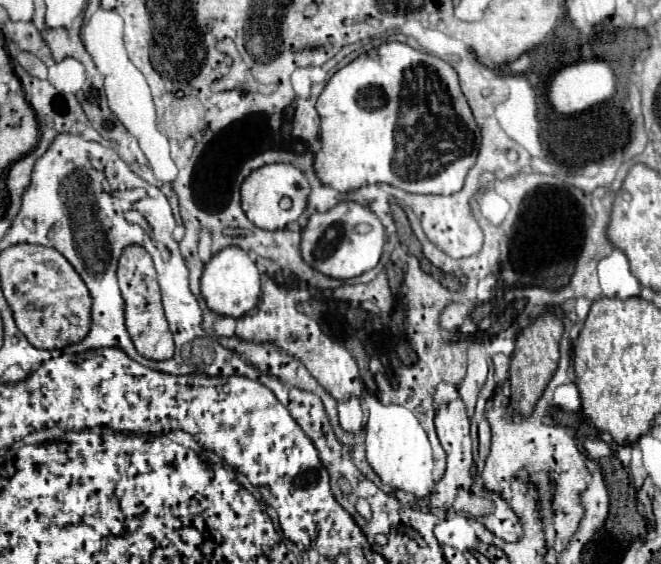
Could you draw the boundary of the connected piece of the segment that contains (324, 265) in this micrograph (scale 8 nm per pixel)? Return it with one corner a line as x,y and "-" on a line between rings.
341,201
325,213
311,213
307,225
301,229
301,257
303,261
331,277
331,279
351,279
379,263
385,245
385,229
375,213
369,211
367,205
359,205
353,201

